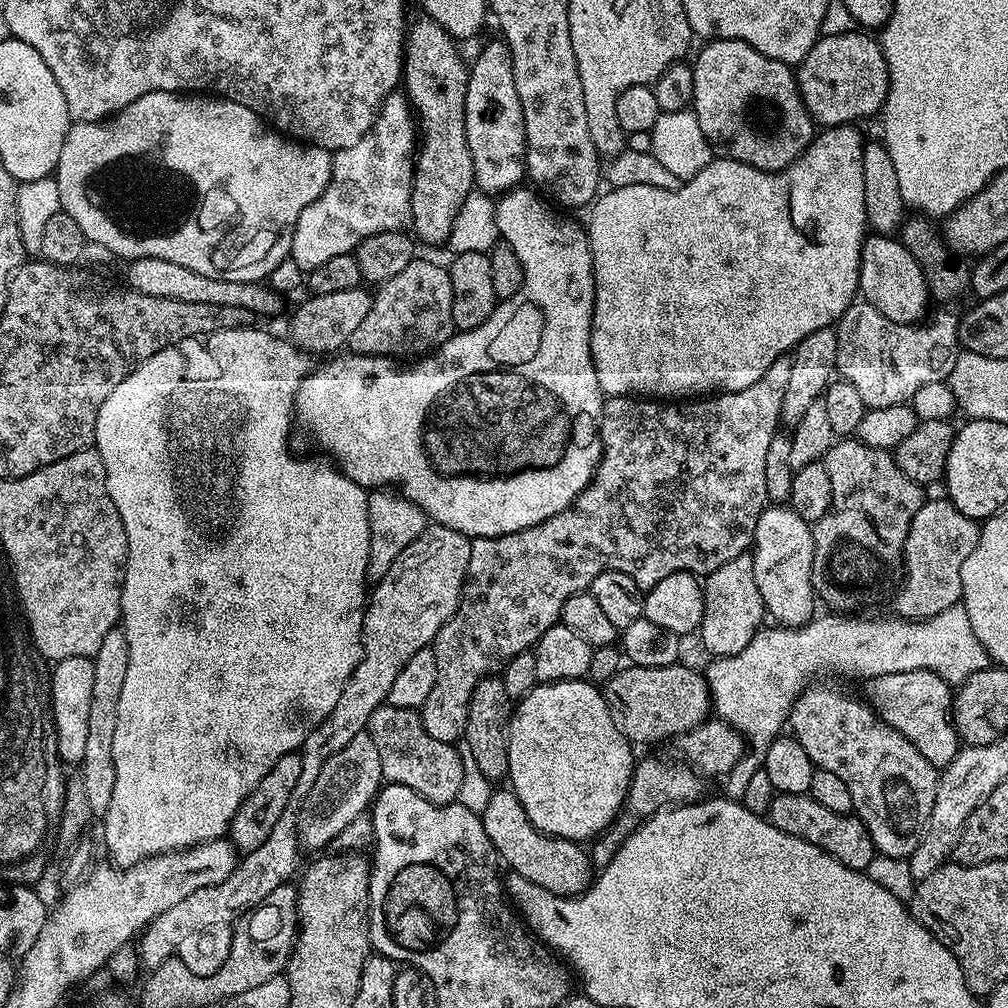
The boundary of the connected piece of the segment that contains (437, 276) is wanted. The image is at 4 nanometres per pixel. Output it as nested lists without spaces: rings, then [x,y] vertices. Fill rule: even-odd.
[[[417,258],[375,289],[370,314],[366,314],[354,334],[350,334],[346,348],[358,356],[420,358],[439,348],[453,334],[452,283],[448,268]]]

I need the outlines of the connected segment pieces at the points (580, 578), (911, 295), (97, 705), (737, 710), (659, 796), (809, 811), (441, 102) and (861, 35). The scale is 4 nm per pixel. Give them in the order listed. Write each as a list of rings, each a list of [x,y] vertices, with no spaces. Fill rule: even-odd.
[[[791,355],[779,356],[754,382],[754,386],[746,386],[746,390],[737,392],[721,392],[709,395],[707,398],[696,398],[691,402],[657,402],[652,398],[637,398],[635,396],[614,396],[605,399],[604,408],[600,411],[600,464],[596,467],[596,475],[578,494],[578,498],[566,510],[554,514],[554,518],[546,518],[538,526],[530,526],[526,530],[518,530],[514,534],[495,536],[494,538],[475,538],[470,546],[470,566],[468,577],[464,579],[464,592],[460,595],[460,604],[456,613],[438,630],[436,639],[432,641],[434,658],[438,658],[438,682],[434,682],[434,690],[430,690],[430,698],[426,698],[424,707],[419,709],[422,726],[426,726],[426,734],[430,738],[438,738],[438,742],[456,744],[466,730],[466,714],[468,703],[474,694],[474,686],[478,686],[481,676],[499,673],[505,664],[518,654],[529,651],[550,630],[550,626],[560,623],[560,611],[566,606],[566,598],[579,592],[587,592],[592,587],[594,578],[603,572],[621,572],[630,574],[634,582],[645,590],[658,586],[666,574],[675,572],[690,572],[697,578],[707,578],[718,566],[726,566],[732,558],[745,555],[752,547],[752,539],[756,537],[758,518],[763,514],[769,503],[766,490],[766,453],[770,450],[770,442],[781,427],[780,411],[782,397],[786,395],[786,386],[790,379]]]
[[[872,234],[864,241],[860,255],[859,295],[863,303],[874,306],[890,322],[918,324],[925,319],[924,311],[930,305],[928,283],[910,250],[891,235]]]
[[[123,627],[112,628],[110,634],[102,638],[102,646],[98,649],[98,654],[92,657],[92,661],[94,662],[94,690],[90,690],[90,727],[86,737],[86,754],[78,770],[82,774],[82,782],[86,785],[86,795],[90,801],[93,817],[102,818],[114,794],[114,730],[118,727],[118,698],[126,682],[126,666],[130,666],[130,642],[126,642]]]
[[[956,603],[950,606],[949,609],[943,610],[940,614],[932,619],[927,620],[909,620],[901,618],[893,618],[894,620],[852,620],[856,618],[849,618],[844,614],[828,614],[832,616],[820,616],[817,615],[815,618],[808,621],[808,623],[802,625],[801,628],[786,628],[783,626],[769,626],[761,627],[757,629],[757,632],[750,640],[745,650],[739,651],[738,654],[732,656],[720,656],[713,657],[708,663],[707,667],[704,668],[705,680],[708,684],[708,691],[712,696],[712,705],[715,715],[723,720],[725,723],[731,725],[733,729],[740,733],[747,742],[748,749],[740,757],[738,763],[728,772],[725,779],[725,786],[723,792],[725,797],[730,800],[739,800],[742,798],[744,791],[747,789],[748,783],[751,781],[751,775],[761,771],[764,766],[766,750],[773,744],[777,736],[781,735],[783,727],[788,721],[788,715],[792,710],[792,704],[795,702],[797,697],[800,696],[802,689],[816,676],[819,672],[845,672],[848,676],[864,676],[863,678],[871,678],[873,676],[881,676],[882,674],[902,674],[903,672],[909,672],[910,670],[930,670],[936,672],[944,680],[947,680],[949,684],[953,686],[959,686],[964,683],[966,678],[970,678],[970,674],[978,674],[983,668],[989,667],[990,661],[986,650],[982,646],[982,642],[978,642],[978,637],[975,636],[973,628],[970,627],[970,617],[966,615],[963,603]]]
[[[648,756],[641,764],[639,761],[635,765],[632,781],[624,799],[624,807],[612,819],[612,825],[591,841],[590,855],[593,869],[599,870],[610,866],[610,862],[614,862],[614,854],[622,850],[626,838],[630,838],[630,834],[634,834],[634,830],[648,817],[678,804],[694,804],[705,795],[705,777],[701,776],[695,768],[679,759],[676,760],[659,760],[656,756]]]
[[[781,792],[773,795],[766,819],[778,826],[778,830],[786,830],[786,834],[794,834],[794,838],[810,842],[810,846],[818,846],[818,850],[830,854],[830,858],[842,862],[842,866],[855,872],[865,871],[878,855],[866,826],[857,816],[834,814],[834,810],[826,810],[826,806],[814,802],[814,798],[807,794],[799,796]]]
[[[423,14],[417,15],[416,21],[409,23],[406,28],[404,37],[404,71],[402,73],[402,92],[408,97],[408,102],[412,106],[415,119],[418,121],[418,151],[414,157],[414,167],[412,170],[412,218],[410,221],[411,231],[414,233],[415,239],[421,245],[424,244],[441,244],[447,245],[450,234],[454,228],[454,218],[458,218],[458,210],[462,210],[462,206],[466,202],[466,198],[471,196],[474,191],[476,179],[474,178],[474,158],[470,158],[470,150],[466,142],[466,86],[468,85],[469,65],[464,64],[464,60],[460,57],[457,41],[452,39],[450,33],[442,30],[442,26],[438,26],[438,22],[434,22],[430,17]]]
[[[864,30],[841,36],[821,36],[795,69],[796,85],[813,121],[820,126],[860,122],[863,116],[881,111],[888,100],[890,74],[879,39]]]

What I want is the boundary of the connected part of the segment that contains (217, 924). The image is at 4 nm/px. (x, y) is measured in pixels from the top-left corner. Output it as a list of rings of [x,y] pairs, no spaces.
[[[290,803],[282,818],[278,818],[278,826],[270,830],[270,838],[266,838],[258,850],[247,853],[237,863],[230,878],[220,884],[206,886],[204,890],[194,890],[190,898],[182,898],[182,902],[170,906],[166,914],[158,914],[158,918],[148,923],[138,937],[139,963],[151,970],[162,966],[162,962],[179,958],[193,976],[209,976],[223,968],[230,954],[234,925],[249,910],[263,904],[267,896],[278,890],[278,886],[289,883],[293,879],[291,876],[297,875],[301,867],[300,852],[302,845],[298,835],[298,808],[295,803]]]

